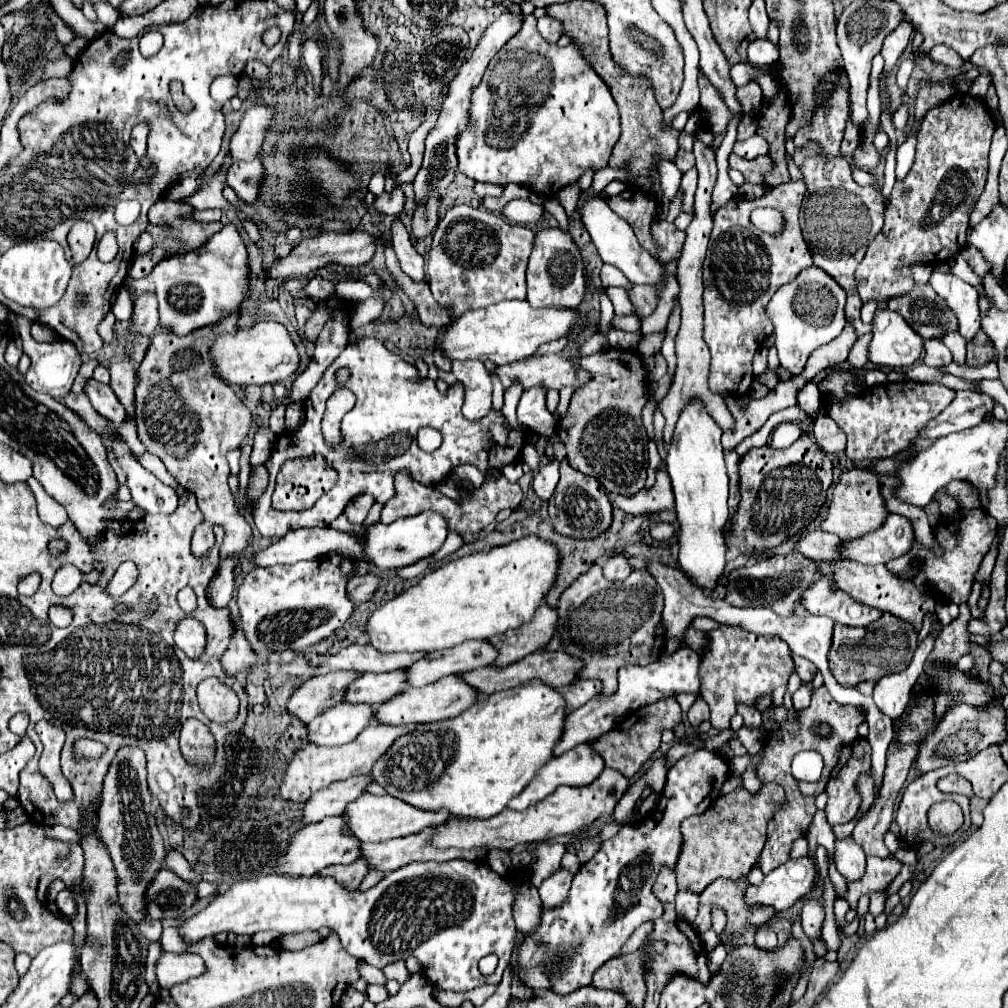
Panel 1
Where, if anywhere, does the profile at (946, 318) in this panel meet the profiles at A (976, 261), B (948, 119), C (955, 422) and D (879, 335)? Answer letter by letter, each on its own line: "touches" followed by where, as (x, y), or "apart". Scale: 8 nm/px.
A: apart
B: touches (902, 295)
C: apart
D: touches (906, 322)

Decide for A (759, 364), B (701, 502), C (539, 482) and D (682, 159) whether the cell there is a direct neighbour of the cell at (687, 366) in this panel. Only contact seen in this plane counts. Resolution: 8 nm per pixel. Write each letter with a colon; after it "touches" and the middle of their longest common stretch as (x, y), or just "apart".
A: apart
B: touches (706, 410)
C: apart
D: touches (694, 158)

